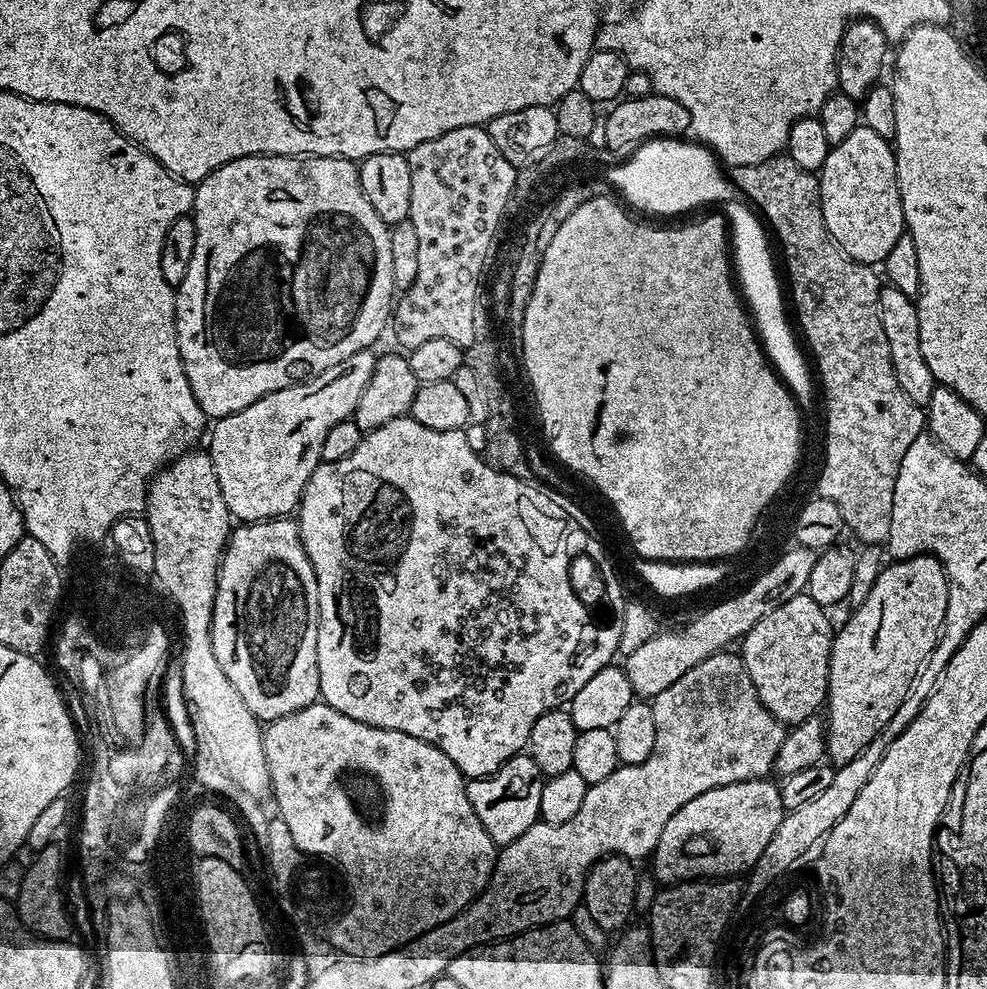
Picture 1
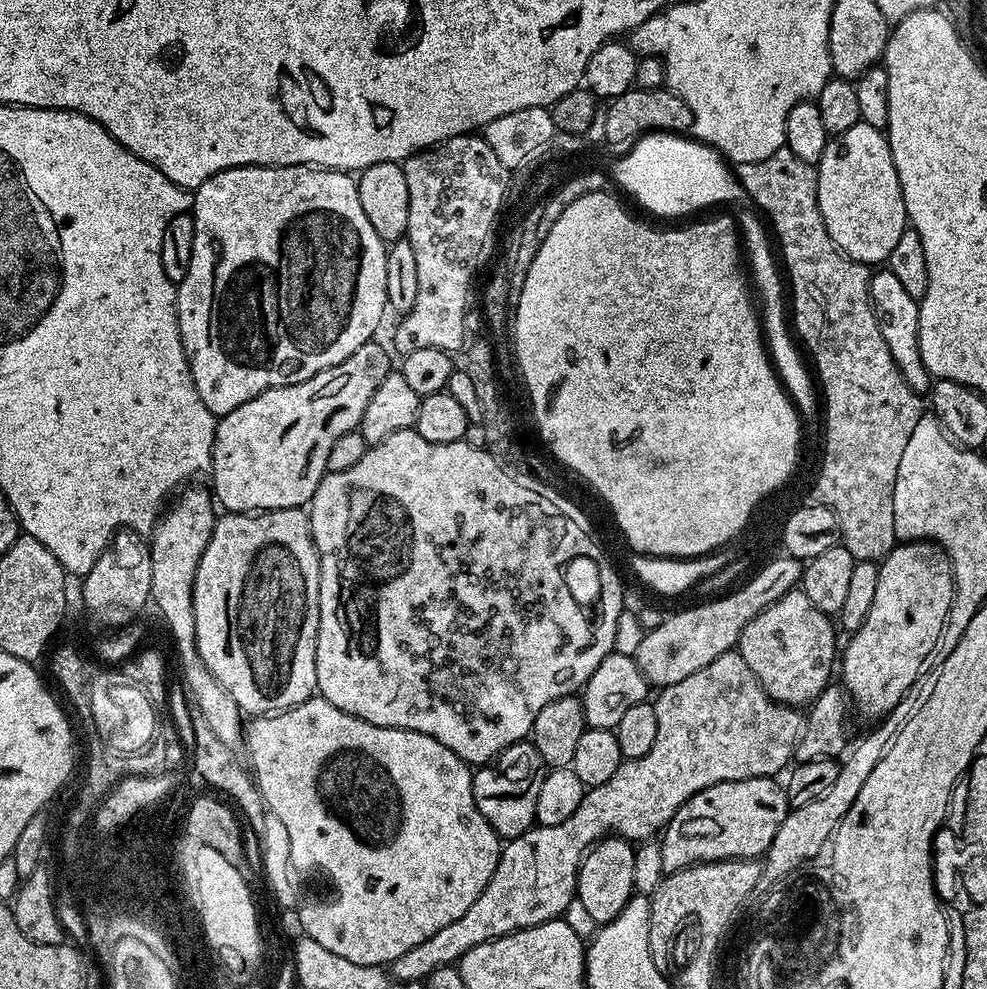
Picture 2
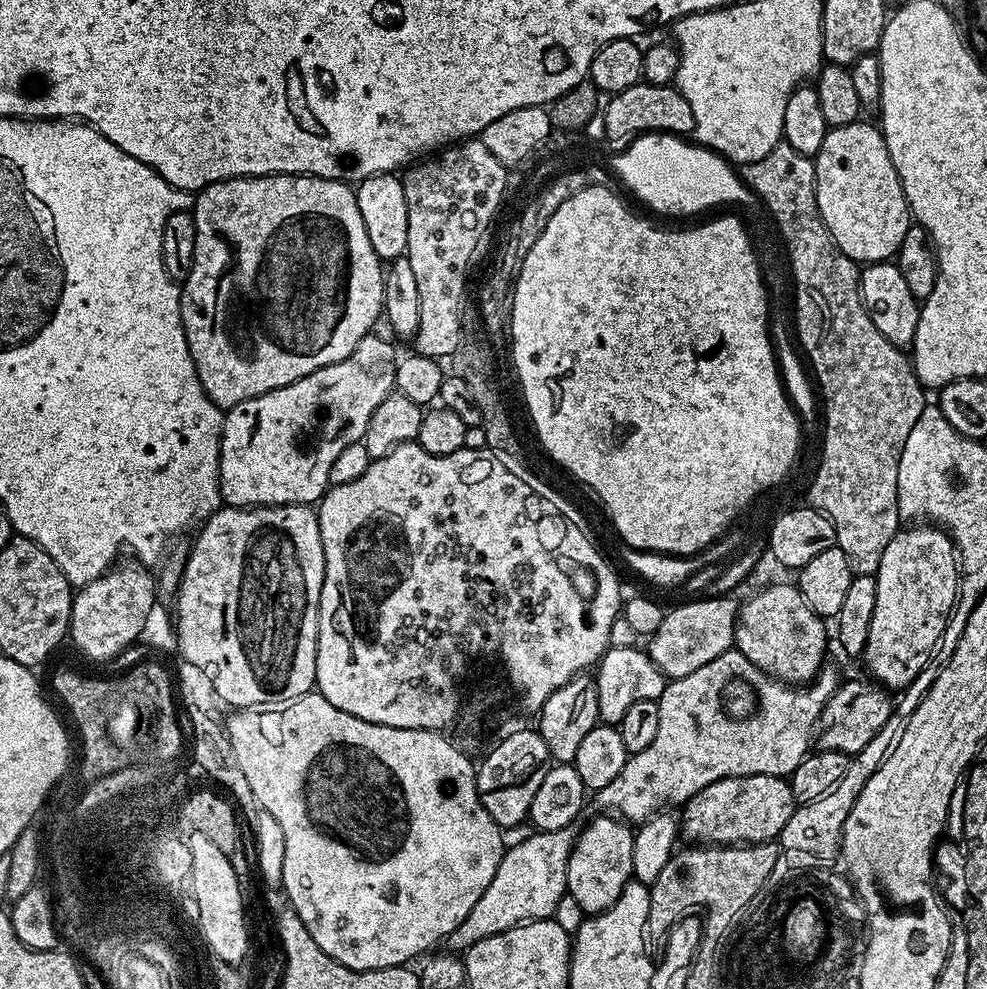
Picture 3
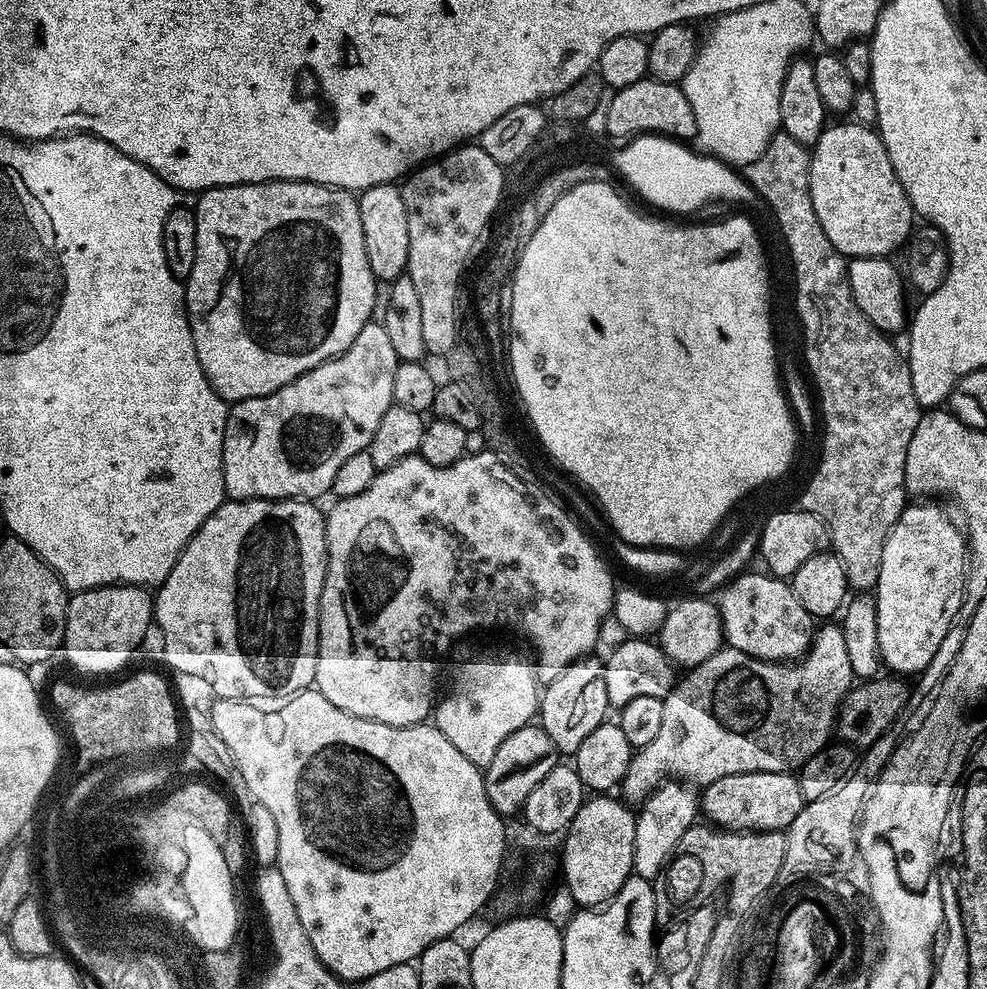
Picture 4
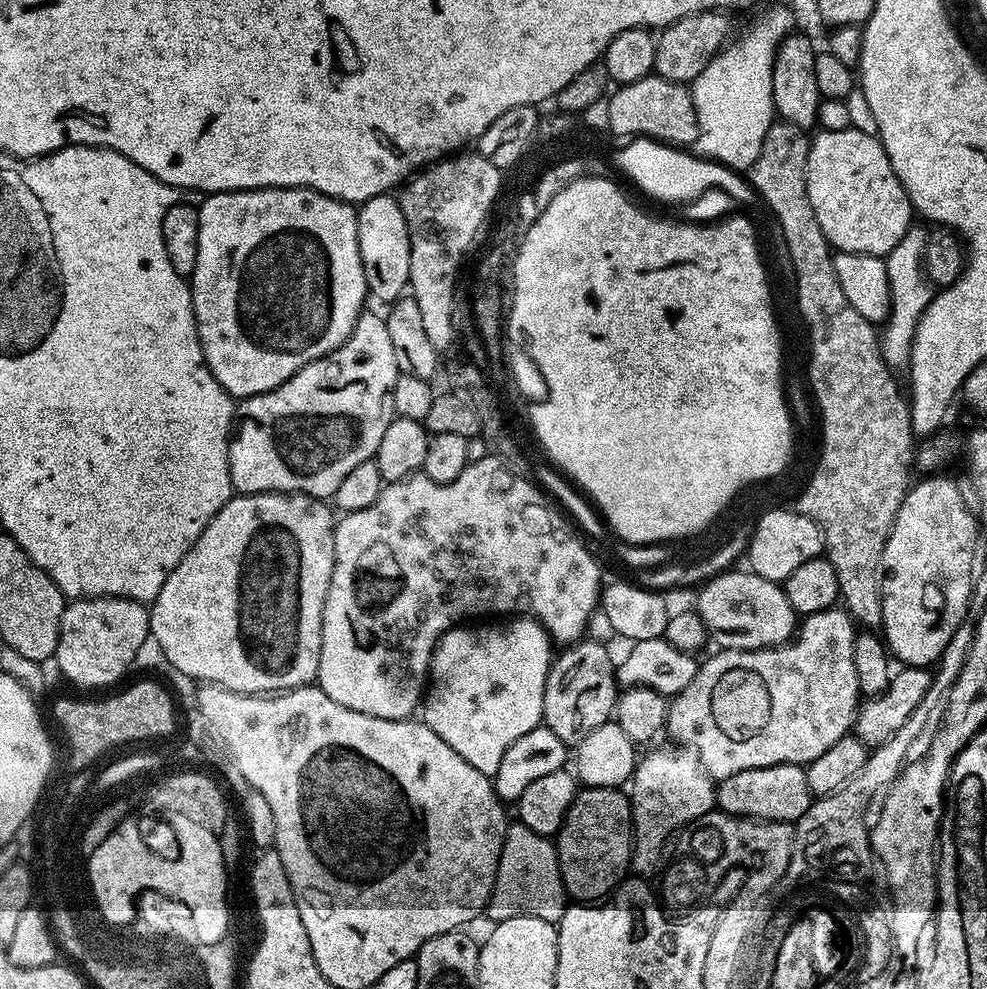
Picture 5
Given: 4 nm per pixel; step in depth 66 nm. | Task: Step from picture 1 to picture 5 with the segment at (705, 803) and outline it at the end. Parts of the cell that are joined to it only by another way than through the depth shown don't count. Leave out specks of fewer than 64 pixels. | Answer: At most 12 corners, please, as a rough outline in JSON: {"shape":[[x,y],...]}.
{"shape":[[798,764],[742,770],[716,808],[792,824],[813,799]]}

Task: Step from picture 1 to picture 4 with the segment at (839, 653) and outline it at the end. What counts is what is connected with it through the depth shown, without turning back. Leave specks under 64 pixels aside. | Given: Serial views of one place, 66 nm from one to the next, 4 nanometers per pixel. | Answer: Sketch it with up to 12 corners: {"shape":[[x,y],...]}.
{"shape":[[905,507],[874,589],[880,658],[923,673],[960,615],[968,545]]}

